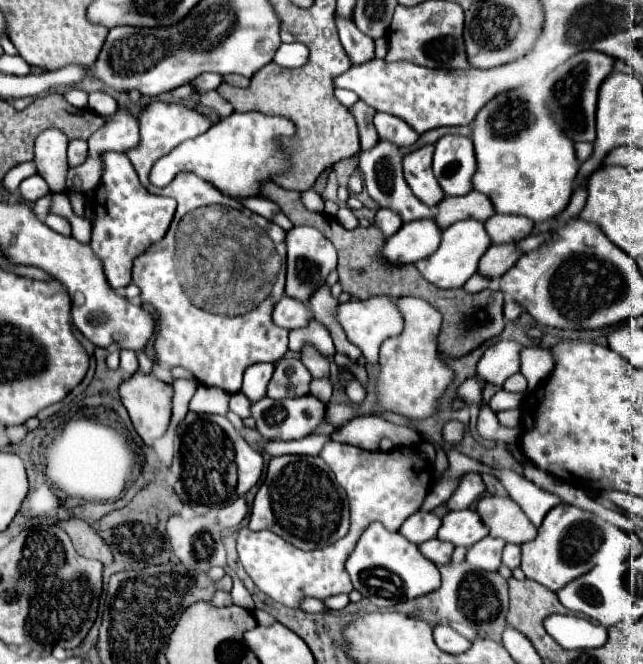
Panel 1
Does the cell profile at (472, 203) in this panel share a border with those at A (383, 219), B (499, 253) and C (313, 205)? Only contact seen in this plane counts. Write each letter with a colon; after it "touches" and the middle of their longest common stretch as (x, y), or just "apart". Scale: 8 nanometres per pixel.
A: apart
B: apart
C: apart

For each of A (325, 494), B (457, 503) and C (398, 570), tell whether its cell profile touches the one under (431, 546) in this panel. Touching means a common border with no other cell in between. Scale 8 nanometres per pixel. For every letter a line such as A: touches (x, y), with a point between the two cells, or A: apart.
A: apart
B: apart
C: touches (427, 557)

